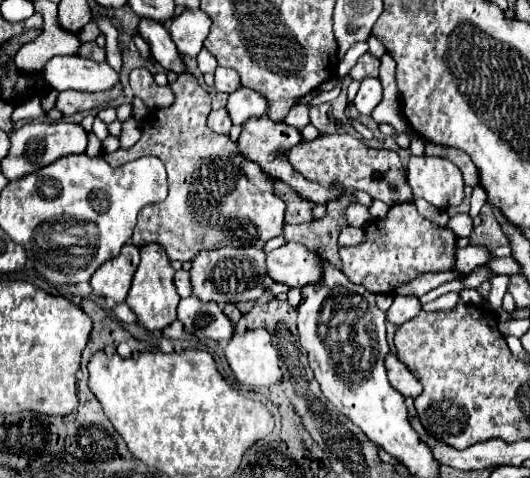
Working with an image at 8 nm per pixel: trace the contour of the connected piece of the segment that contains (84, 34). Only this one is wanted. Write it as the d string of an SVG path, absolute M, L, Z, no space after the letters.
M91 20L83 30L81 30L81 34L79 34L79 40L81 42L93 42L97 36L101 34L101 30L99 30L99 26L97 26L97 22L95 20Z

